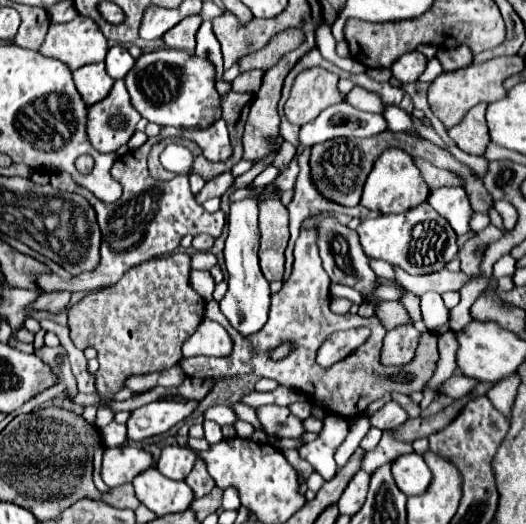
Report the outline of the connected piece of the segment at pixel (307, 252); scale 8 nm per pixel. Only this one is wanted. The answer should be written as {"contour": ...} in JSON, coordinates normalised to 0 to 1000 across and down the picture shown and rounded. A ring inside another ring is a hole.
{"contour":[[[574,437],[570,452],[563,460],[559,475],[559,513],[548,536],[540,536],[536,552],[517,563],[517,586],[513,586],[513,609],[502,620],[502,628],[479,643],[460,643],[433,609],[422,601],[414,590],[411,574],[395,574],[392,582],[392,605],[403,613],[414,613],[441,643],[441,674],[433,681],[361,681],[346,689],[346,704],[357,719],[441,719],[456,712],[487,712],[490,719],[513,719],[529,727],[540,739],[578,746],[589,765],[616,765],[624,788],[646,792],[654,800],[673,800],[677,792],[692,788],[696,777],[722,761],[734,750],[768,750],[779,754],[787,746],[802,746],[802,739],[817,727],[821,712],[829,708],[829,689],[833,689],[833,666],[829,651],[833,643],[821,639],[817,632],[798,639],[798,658],[791,666],[791,681],[768,697],[768,700],[730,700],[722,697],[722,662],[726,647],[734,639],[726,616],[719,605],[684,605],[684,601],[639,601],[627,594],[627,559],[624,544],[627,532],[620,517],[612,513],[612,498],[605,487],[605,445],[601,437]],[[589,525],[589,529],[586,529]],[[669,624],[700,624],[703,643],[673,677],[662,677],[646,693],[616,704],[601,693],[601,670],[612,658],[612,651],[643,632],[643,628],[669,628]],[[532,651],[555,651],[555,674],[536,685],[536,689],[517,689],[510,681],[510,670],[529,662]],[[753,716],[783,716],[783,727],[757,727]]]}

